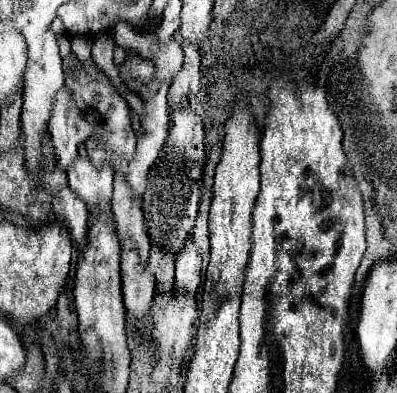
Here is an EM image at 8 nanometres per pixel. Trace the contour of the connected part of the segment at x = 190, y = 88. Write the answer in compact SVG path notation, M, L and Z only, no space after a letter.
M182 42L182 48L184 64L170 86L170 98L174 102L188 102L192 106L192 96L196 96L196 92L200 90L200 48L192 46L190 42Z

